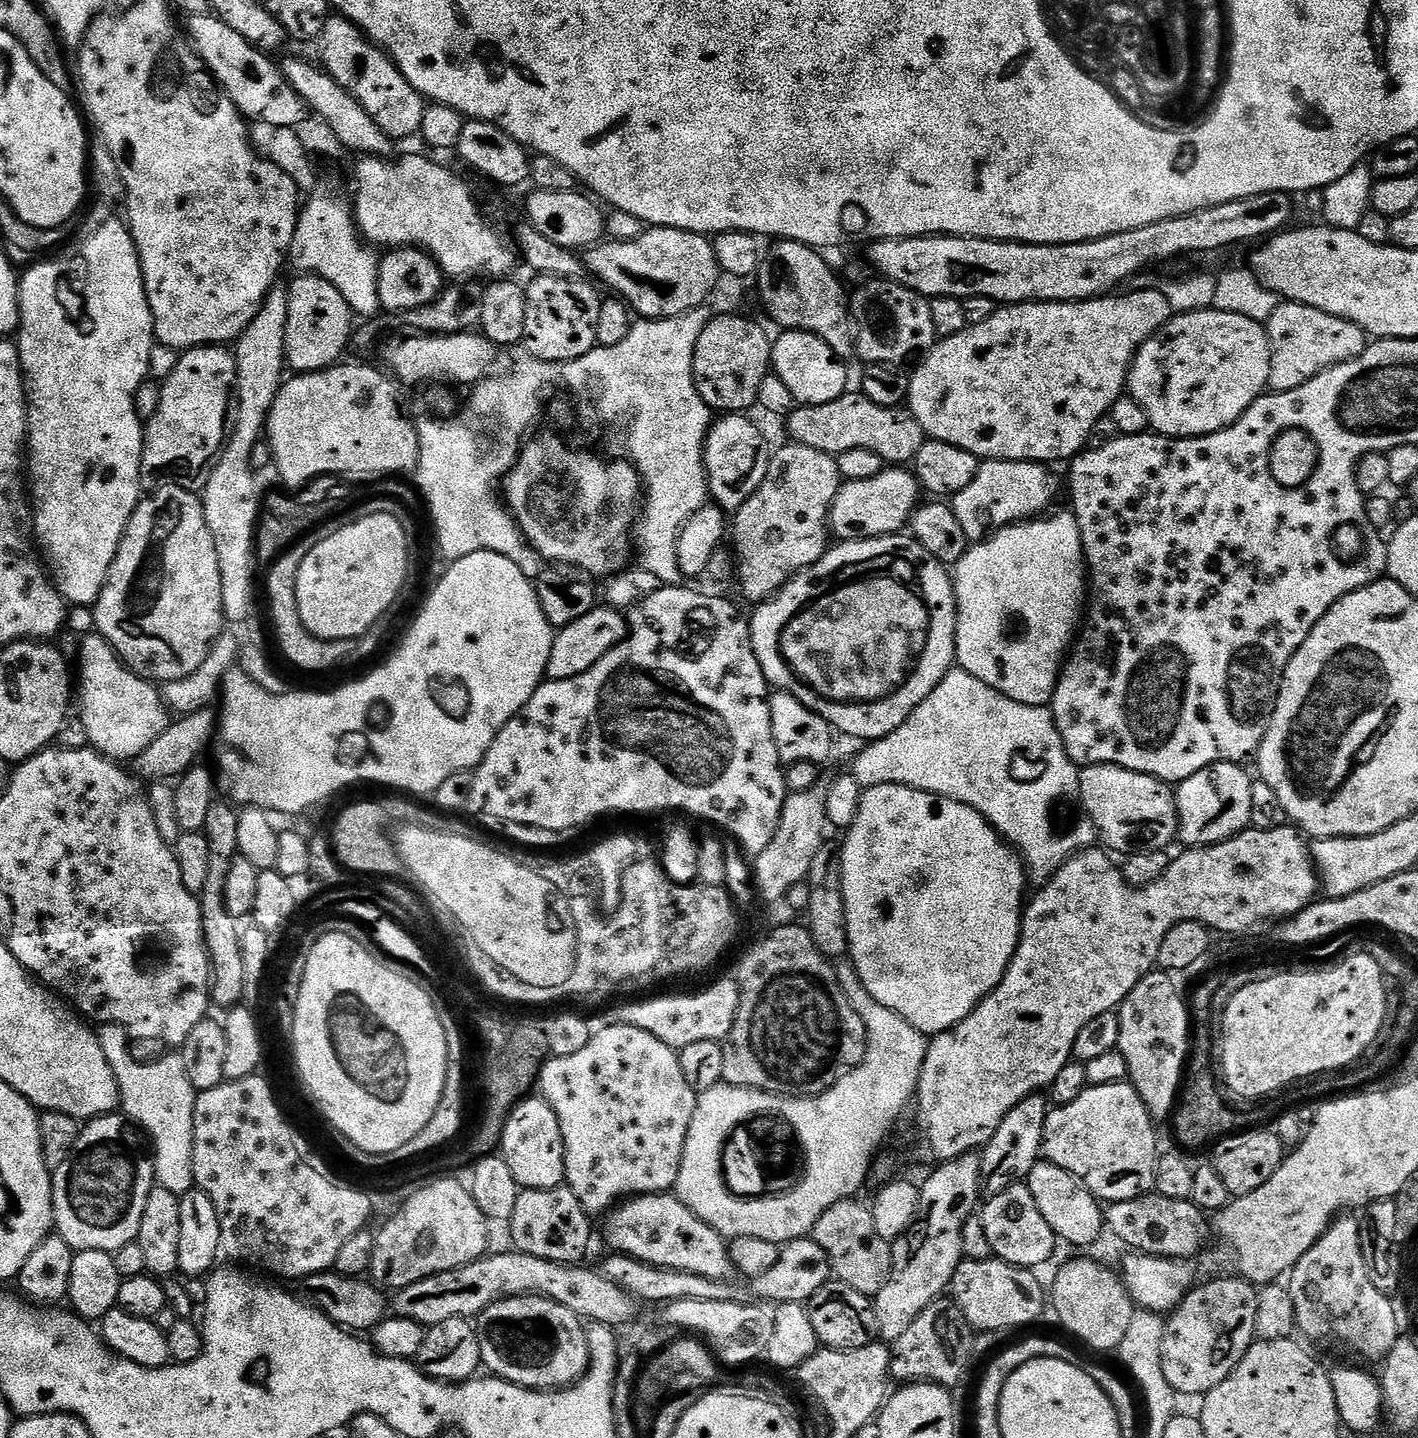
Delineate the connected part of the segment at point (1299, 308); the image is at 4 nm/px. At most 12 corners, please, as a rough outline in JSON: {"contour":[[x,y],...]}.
{"contour":[[1291,302],[1266,321],[1268,386],[1294,390],[1358,358],[1354,322]]}

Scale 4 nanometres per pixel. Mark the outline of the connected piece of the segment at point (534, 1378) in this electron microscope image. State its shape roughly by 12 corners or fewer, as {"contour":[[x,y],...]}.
{"contour":[[508,1296],[474,1320],[480,1359],[523,1388],[585,1375],[580,1317]]}

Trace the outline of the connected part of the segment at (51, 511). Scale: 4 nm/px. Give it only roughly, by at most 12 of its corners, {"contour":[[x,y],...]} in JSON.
{"contour":[[123,219],[19,277],[34,539],[95,605],[156,323]]}

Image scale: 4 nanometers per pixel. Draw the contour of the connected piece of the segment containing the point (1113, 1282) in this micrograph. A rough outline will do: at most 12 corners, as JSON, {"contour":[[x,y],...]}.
{"contour":[[1072,1260],[1050,1308],[1072,1336],[1119,1349],[1137,1307],[1119,1275]]}

